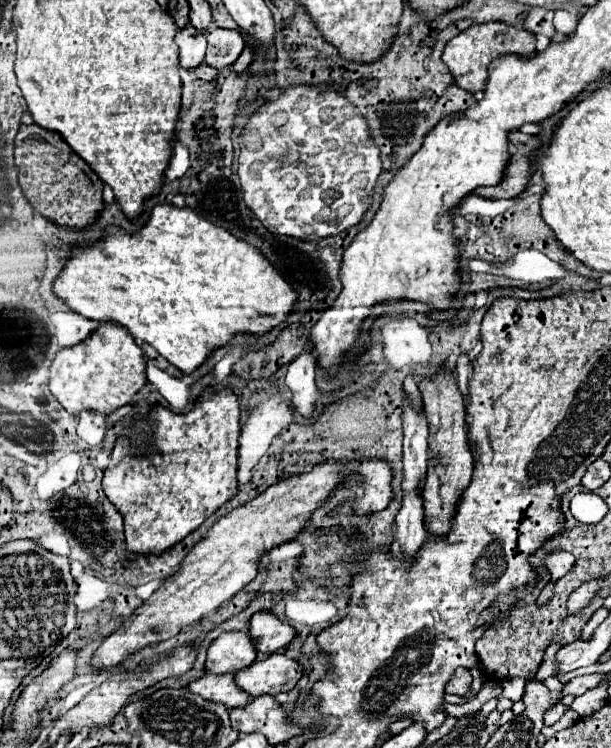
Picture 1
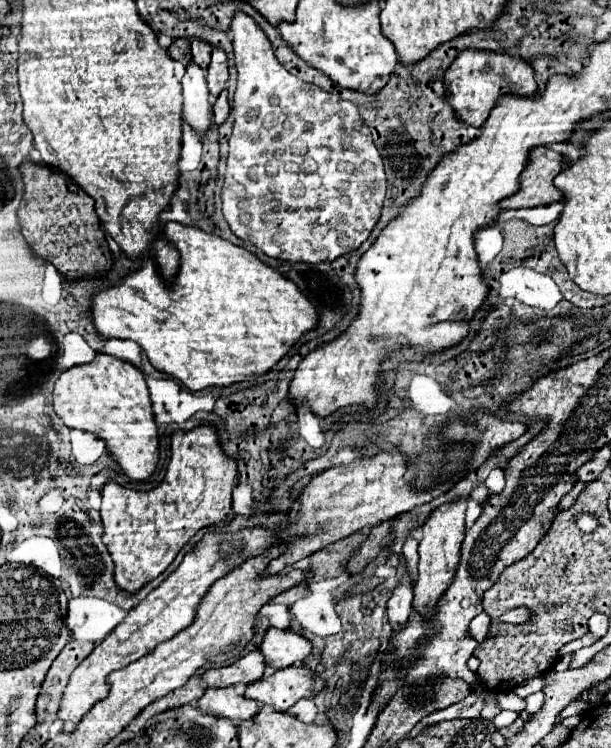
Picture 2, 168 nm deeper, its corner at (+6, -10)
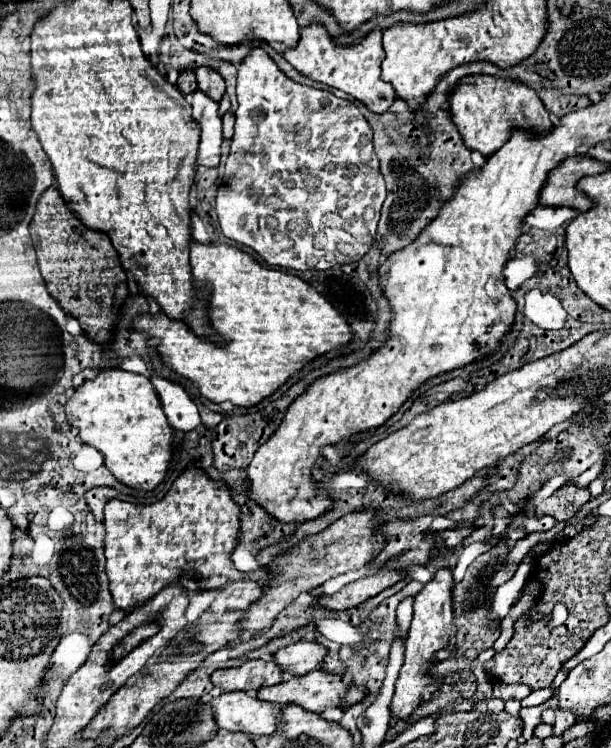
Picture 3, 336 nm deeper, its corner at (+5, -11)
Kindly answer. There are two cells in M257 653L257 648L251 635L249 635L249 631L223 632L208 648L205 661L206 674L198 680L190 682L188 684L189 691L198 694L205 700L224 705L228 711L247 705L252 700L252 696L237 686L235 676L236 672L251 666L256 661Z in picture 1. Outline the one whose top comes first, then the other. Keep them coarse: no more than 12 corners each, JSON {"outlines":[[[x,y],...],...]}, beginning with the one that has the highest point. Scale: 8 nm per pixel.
{"outlines":[[[249,631],[223,632],[206,672],[240,672],[256,661]],[[236,673],[214,674],[188,684],[189,691],[227,707],[252,700]]]}

